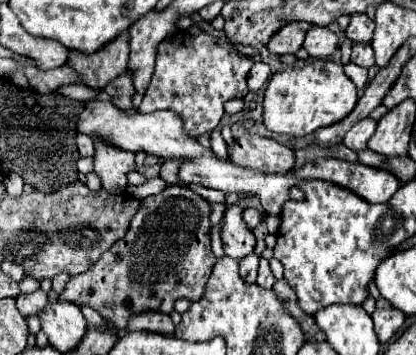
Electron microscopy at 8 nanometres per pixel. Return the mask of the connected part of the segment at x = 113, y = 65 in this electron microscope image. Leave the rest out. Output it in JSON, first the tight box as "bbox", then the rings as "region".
{"bbox":[67,31,129,91],"region":[[[129,31],[117,39],[117,43],[109,43],[105,51],[97,51],[97,55],[73,55],[69,53],[67,65],[73,67],[83,85],[101,91],[115,77],[119,77],[127,69],[129,57]]]}

